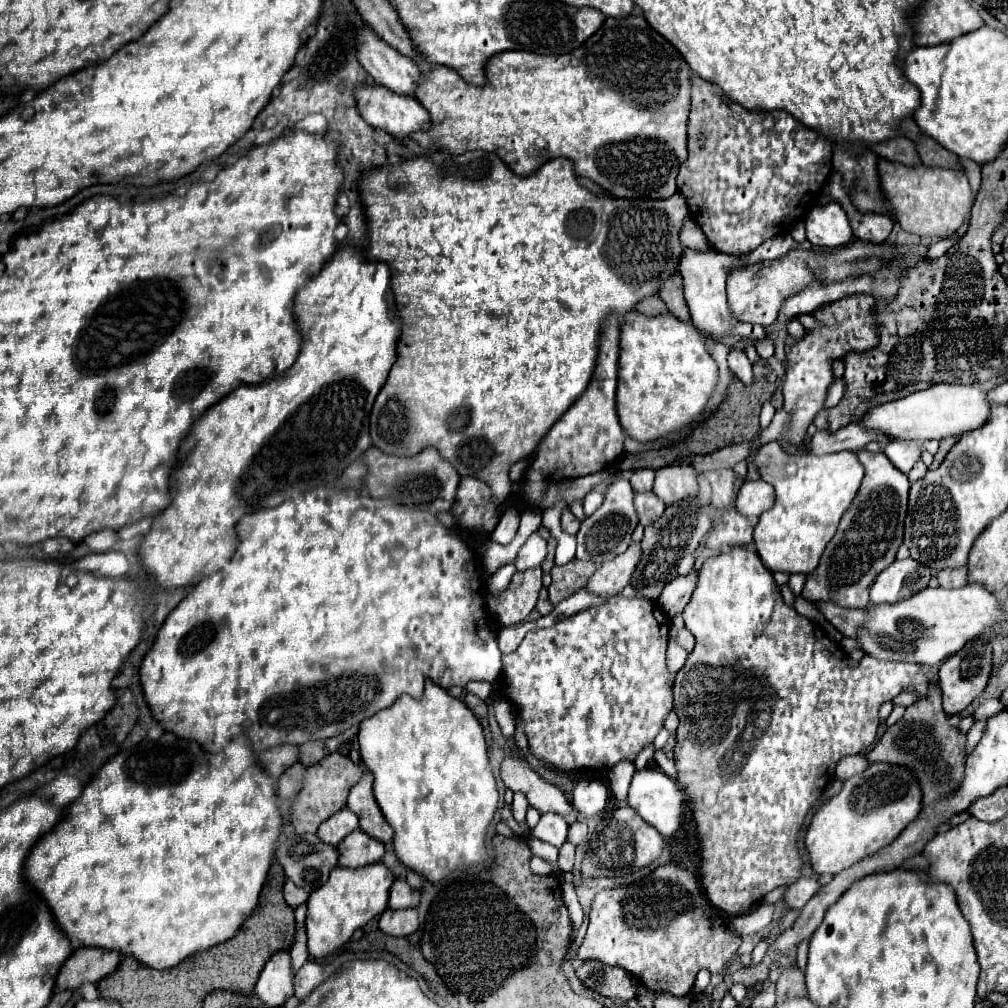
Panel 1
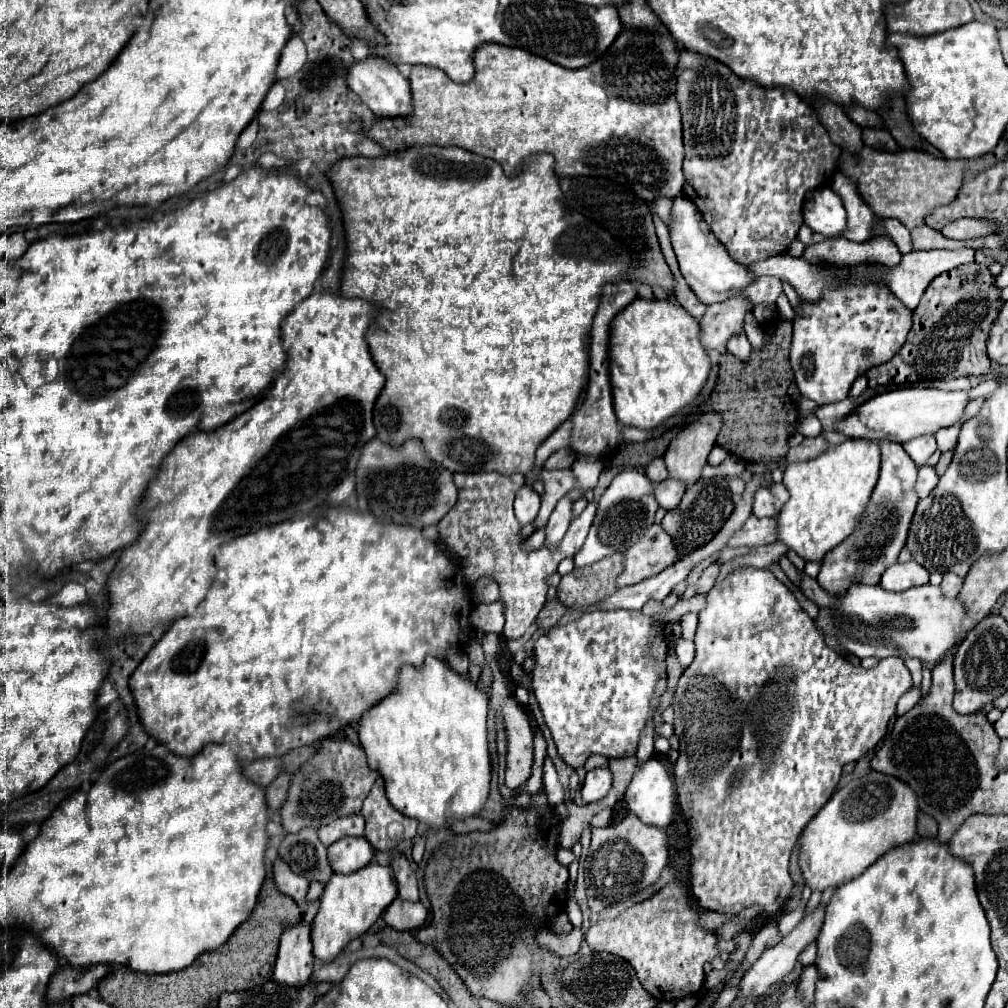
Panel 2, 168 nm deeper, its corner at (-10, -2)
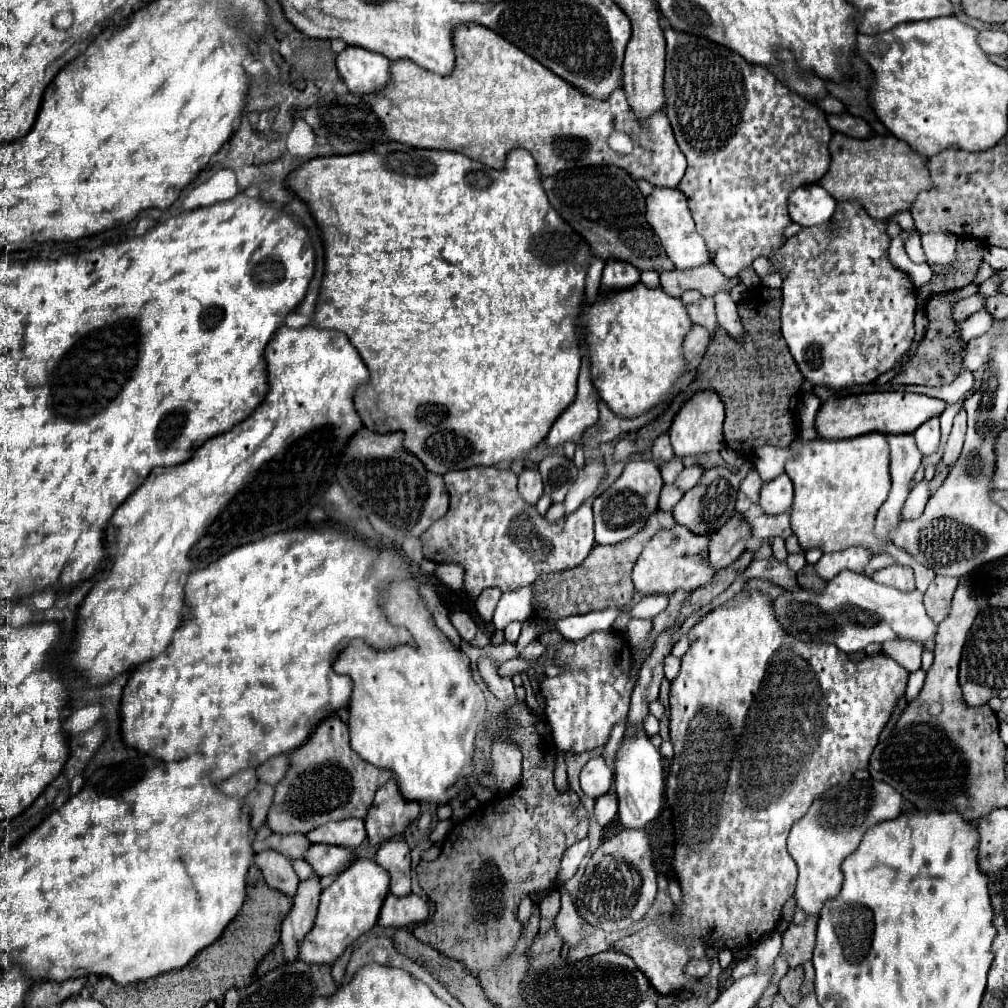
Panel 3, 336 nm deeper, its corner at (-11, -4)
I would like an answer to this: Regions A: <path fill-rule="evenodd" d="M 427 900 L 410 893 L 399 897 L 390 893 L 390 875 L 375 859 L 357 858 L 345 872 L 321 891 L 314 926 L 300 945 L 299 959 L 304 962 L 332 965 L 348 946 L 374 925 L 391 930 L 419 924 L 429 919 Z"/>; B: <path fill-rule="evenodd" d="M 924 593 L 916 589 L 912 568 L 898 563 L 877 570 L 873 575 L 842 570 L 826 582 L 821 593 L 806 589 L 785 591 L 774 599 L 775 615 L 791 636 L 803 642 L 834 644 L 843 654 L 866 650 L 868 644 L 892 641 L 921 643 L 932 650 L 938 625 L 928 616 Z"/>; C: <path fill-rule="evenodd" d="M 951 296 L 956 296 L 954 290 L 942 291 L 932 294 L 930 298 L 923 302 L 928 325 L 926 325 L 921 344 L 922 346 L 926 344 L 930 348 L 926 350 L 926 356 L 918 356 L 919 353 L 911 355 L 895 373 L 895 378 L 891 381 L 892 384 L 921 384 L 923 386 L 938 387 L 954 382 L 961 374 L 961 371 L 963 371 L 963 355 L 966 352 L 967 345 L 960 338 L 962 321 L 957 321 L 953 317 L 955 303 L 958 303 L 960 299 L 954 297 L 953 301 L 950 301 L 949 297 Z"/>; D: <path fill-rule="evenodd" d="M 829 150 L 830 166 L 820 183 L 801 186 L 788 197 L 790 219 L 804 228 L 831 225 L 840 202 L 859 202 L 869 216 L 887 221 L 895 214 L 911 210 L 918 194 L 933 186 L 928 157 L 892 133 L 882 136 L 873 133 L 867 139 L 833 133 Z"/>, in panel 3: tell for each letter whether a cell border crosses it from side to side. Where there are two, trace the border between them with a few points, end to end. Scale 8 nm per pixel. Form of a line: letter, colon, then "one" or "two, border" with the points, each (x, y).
A: two, border (389, 892), (383, 899), (383, 904), (376, 920), (377, 923)
B: two, border (870, 577), (878, 583), (884, 583), (902, 591), (915, 589)
C: one
D: two, border (818, 185), (829, 193), (838, 203)

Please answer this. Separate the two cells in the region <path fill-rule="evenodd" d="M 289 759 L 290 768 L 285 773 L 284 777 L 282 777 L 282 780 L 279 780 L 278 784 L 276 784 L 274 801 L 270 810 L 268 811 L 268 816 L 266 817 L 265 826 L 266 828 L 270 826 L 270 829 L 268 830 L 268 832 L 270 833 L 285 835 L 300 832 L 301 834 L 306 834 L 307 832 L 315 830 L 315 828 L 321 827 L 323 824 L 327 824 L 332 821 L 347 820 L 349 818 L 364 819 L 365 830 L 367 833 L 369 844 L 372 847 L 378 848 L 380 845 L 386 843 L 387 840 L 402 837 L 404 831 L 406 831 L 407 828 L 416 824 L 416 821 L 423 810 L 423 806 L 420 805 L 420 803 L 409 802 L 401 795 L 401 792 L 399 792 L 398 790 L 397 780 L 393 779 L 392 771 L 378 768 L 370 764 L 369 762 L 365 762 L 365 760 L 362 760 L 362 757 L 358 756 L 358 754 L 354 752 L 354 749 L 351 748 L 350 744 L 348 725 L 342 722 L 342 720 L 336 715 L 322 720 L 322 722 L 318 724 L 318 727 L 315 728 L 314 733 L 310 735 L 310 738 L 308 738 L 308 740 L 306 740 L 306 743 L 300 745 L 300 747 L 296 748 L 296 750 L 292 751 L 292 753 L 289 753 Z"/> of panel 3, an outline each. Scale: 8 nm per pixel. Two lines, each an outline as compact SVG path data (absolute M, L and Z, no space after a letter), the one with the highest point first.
M333 715L322 720L305 744L289 753L290 768L275 787L265 826L276 834L306 834L332 821L365 819L375 793L393 779L392 771L362 760L351 748L348 725Z
M388 780L378 788L364 819L369 844L378 848L387 840L402 837L407 828L416 824L422 810L420 803L409 802L401 795L397 780Z

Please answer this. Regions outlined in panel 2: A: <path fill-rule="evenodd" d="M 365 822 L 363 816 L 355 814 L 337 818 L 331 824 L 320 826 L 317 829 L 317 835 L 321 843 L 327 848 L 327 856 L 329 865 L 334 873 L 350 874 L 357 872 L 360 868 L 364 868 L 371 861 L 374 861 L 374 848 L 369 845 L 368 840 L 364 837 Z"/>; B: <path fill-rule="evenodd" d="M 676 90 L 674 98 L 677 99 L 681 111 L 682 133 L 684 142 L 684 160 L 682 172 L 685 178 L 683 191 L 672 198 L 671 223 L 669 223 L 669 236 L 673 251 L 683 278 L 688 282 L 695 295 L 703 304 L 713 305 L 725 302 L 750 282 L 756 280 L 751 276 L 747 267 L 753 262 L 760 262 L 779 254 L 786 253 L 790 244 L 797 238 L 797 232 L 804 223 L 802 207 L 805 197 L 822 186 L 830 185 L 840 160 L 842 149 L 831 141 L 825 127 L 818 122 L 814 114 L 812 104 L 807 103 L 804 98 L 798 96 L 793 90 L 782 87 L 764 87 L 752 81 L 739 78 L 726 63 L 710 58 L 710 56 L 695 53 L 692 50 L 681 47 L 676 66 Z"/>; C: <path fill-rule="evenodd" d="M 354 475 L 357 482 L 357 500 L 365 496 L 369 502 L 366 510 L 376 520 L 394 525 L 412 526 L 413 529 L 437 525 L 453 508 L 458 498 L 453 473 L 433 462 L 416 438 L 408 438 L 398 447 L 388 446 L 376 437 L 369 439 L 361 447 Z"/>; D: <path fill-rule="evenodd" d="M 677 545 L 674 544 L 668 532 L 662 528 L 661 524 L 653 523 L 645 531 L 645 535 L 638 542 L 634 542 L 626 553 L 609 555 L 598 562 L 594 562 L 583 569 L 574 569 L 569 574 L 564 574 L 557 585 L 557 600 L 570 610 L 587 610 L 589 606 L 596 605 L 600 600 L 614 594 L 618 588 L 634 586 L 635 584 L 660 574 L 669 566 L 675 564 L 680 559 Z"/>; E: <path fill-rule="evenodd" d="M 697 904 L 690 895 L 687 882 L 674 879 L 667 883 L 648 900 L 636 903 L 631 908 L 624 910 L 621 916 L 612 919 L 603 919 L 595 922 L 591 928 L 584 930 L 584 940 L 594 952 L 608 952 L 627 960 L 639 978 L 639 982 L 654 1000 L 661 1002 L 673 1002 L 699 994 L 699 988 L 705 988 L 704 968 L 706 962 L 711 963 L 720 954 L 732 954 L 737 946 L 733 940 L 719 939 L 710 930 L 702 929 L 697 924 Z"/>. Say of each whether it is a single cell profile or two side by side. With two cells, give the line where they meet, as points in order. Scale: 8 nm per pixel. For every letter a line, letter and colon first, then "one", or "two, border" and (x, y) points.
A: two, border (363, 836), (341, 837), (328, 847)
B: two, border (682, 192), (697, 208), (714, 237), (724, 247), (724, 250), (740, 265), (746, 267)
C: one
D: two, border (624, 553), (623, 568), (616, 577), (616, 585), (618, 587)
E: one

